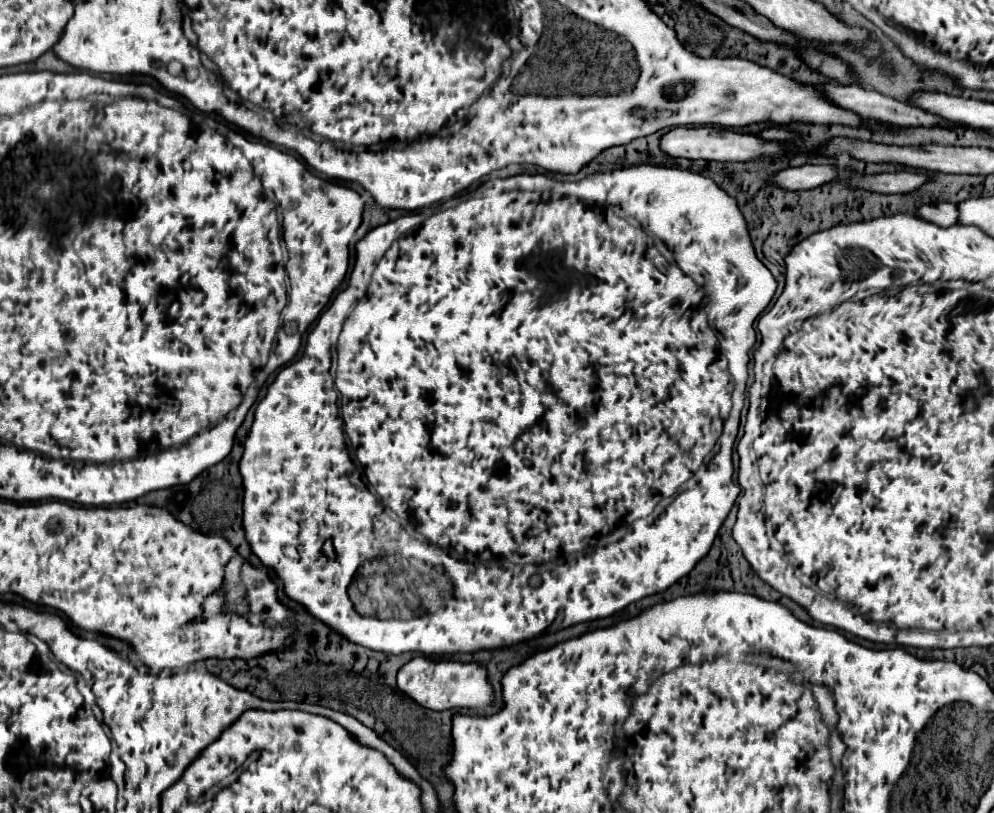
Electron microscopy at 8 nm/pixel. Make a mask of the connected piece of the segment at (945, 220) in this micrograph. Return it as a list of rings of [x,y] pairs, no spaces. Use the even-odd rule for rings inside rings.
[[[941,202],[941,204],[935,204],[935,206],[921,206],[919,208],[919,216],[927,222],[933,222],[941,228],[947,228],[947,226],[953,226],[959,222],[959,208],[951,202]]]

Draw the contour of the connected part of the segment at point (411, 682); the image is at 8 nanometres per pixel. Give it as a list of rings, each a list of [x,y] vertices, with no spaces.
[[[417,656],[409,660],[397,674],[397,686],[417,704],[429,710],[447,708],[485,708],[491,704],[493,688],[487,684],[487,672],[477,664],[459,664],[451,660],[429,660]]]

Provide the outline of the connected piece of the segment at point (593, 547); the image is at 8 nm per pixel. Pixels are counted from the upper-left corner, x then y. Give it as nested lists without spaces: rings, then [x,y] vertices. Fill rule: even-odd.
[[[641,164],[641,166],[629,166],[629,168],[619,168],[619,170],[613,170],[613,172],[597,172],[597,174],[591,174],[591,176],[587,176],[587,178],[585,178],[585,180],[581,180],[581,181],[578,181],[578,182],[568,182],[568,181],[566,181],[566,182],[555,182],[555,180],[553,180],[553,179],[552,179],[552,177],[550,177],[550,176],[549,176],[549,175],[548,175],[548,176],[546,176],[546,175],[545,175],[545,174],[519,174],[519,175],[515,175],[515,176],[511,176],[511,178],[503,178],[503,179],[500,179],[500,178],[497,178],[497,179],[495,179],[495,180],[493,180],[493,182],[485,182],[485,184],[483,184],[483,186],[481,186],[481,188],[479,188],[479,190],[477,190],[477,192],[475,192],[475,194],[473,194],[473,196],[469,196],[469,198],[467,198],[467,200],[465,200],[465,198],[464,198],[464,197],[462,197],[462,196],[457,196],[457,197],[454,197],[454,198],[453,198],[453,200],[452,200],[452,201],[446,201],[446,202],[444,202],[444,203],[442,203],[442,204],[440,204],[440,205],[439,205],[439,206],[438,206],[438,210],[437,210],[437,211],[435,211],[435,212],[433,212],[433,214],[431,214],[431,216],[427,216],[427,212],[426,212],[426,211],[422,211],[422,212],[420,212],[420,211],[415,211],[415,212],[409,212],[409,213],[407,213],[407,214],[406,214],[406,215],[404,215],[404,216],[402,216],[402,217],[400,217],[400,218],[398,218],[398,219],[396,219],[396,220],[393,220],[393,221],[392,221],[392,222],[387,222],[387,223],[386,223],[386,224],[383,224],[383,226],[377,226],[377,228],[373,228],[373,230],[369,230],[369,232],[367,232],[367,234],[365,234],[365,236],[363,236],[363,238],[361,238],[361,240],[359,240],[359,242],[357,242],[357,244],[355,244],[355,264],[354,264],[354,268],[353,268],[353,271],[352,271],[352,273],[351,273],[351,275],[350,275],[350,276],[349,276],[349,284],[347,284],[347,288],[345,288],[345,290],[343,290],[343,292],[339,292],[339,294],[337,294],[337,298],[335,298],[335,300],[333,300],[333,302],[331,302],[331,304],[329,304],[329,310],[325,310],[325,312],[323,312],[323,314],[321,314],[321,318],[319,318],[319,320],[317,320],[317,324],[315,324],[315,326],[313,326],[313,330],[311,330],[311,332],[309,332],[309,336],[307,336],[307,346],[305,346],[305,350],[303,350],[303,356],[301,356],[301,358],[299,358],[299,360],[297,360],[297,362],[293,362],[293,364],[289,364],[289,366],[285,366],[285,368],[283,368],[283,370],[281,370],[281,372],[279,372],[279,374],[277,374],[277,378],[275,378],[275,380],[273,380],[273,382],[271,382],[271,386],[269,386],[269,388],[267,388],[267,394],[265,394],[265,398],[263,398],[263,400],[261,400],[261,402],[259,402],[259,406],[257,406],[257,410],[255,410],[255,420],[253,420],[253,426],[251,426],[251,430],[249,430],[249,436],[247,436],[247,440],[245,440],[245,452],[243,452],[243,458],[241,458],[241,462],[239,462],[239,464],[241,464],[241,466],[239,466],[239,468],[241,468],[241,478],[243,478],[243,484],[245,484],[245,500],[243,500],[243,530],[245,530],[245,540],[247,540],[247,542],[249,542],[249,546],[251,546],[251,550],[253,550],[253,554],[255,554],[255,556],[257,556],[257,558],[259,558],[259,560],[261,560],[261,564],[263,564],[263,566],[269,566],[269,568],[271,568],[271,570],[273,570],[273,572],[275,572],[275,574],[277,574],[277,578],[279,578],[279,580],[281,580],[281,586],[283,586],[283,592],[285,592],[285,596],[287,596],[287,598],[289,598],[289,600],[295,600],[295,602],[297,602],[297,604],[301,604],[301,606],[303,606],[303,608],[305,608],[305,610],[307,610],[307,612],[309,612],[309,614],[311,614],[311,616],[313,616],[313,618],[317,618],[317,620],[321,620],[321,622],[323,622],[323,624],[329,624],[329,626],[333,626],[333,628],[335,628],[335,630],[337,630],[337,634],[341,634],[341,636],[345,636],[345,638],[347,638],[347,640],[349,640],[349,642],[353,642],[353,644],[357,644],[357,646],[363,646],[363,648],[369,648],[369,650],[377,650],[377,652],[385,652],[385,654],[395,654],[395,656],[399,656],[399,654],[403,654],[403,652],[419,652],[419,654],[425,654],[425,656],[445,656],[445,654],[457,654],[457,652],[469,652],[469,654],[471,654],[471,652],[477,652],[477,650],[493,650],[493,648],[503,648],[503,646],[513,646],[513,644],[517,644],[517,642],[523,642],[523,640],[531,640],[531,638],[535,638],[535,636],[539,636],[539,634],[543,634],[543,632],[553,632],[553,630],[563,630],[563,628],[569,628],[569,626],[573,626],[573,624],[581,624],[581,622],[591,622],[591,620],[597,620],[597,618],[607,618],[607,616],[613,616],[613,614],[615,614],[615,612],[619,612],[619,610],[623,610],[623,608],[625,608],[625,606],[629,606],[629,604],[631,604],[631,602],[637,602],[637,600],[641,600],[641,598],[645,598],[645,596],[651,596],[651,594],[659,594],[659,592],[663,592],[663,590],[667,590],[667,588],[669,588],[669,586],[673,586],[673,584],[675,584],[675,582],[679,582],[679,580],[681,580],[681,578],[683,578],[683,576],[687,576],[687,574],[689,574],[689,572],[691,572],[691,570],[693,570],[693,568],[695,568],[695,564],[697,564],[697,562],[699,562],[699,560],[701,560],[701,558],[705,558],[705,556],[707,556],[707,552],[709,552],[709,548],[711,548],[711,544],[713,544],[713,540],[715,540],[715,536],[717,536],[717,530],[719,530],[719,528],[721,528],[721,524],[723,524],[723,520],[725,520],[725,518],[727,518],[727,514],[729,514],[729,510],[731,510],[731,508],[733,508],[733,504],[735,504],[735,498],[737,498],[737,496],[739,496],[739,492],[741,492],[741,488],[739,488],[739,486],[737,486],[737,484],[735,484],[735,482],[733,482],[733,462],[731,462],[731,452],[733,452],[733,444],[735,444],[735,438],[737,438],[737,430],[739,430],[739,414],[741,414],[741,408],[743,408],[743,400],[745,400],[745,384],[747,384],[747,378],[749,378],[749,372],[747,372],[747,364],[749,364],[749,350],[751,350],[751,348],[753,348],[753,344],[755,344],[755,328],[753,328],[753,322],[755,322],[755,320],[757,320],[757,316],[759,316],[759,314],[761,314],[761,312],[763,312],[763,310],[765,310],[765,306],[767,306],[767,304],[769,304],[769,302],[771,302],[771,298],[773,298],[773,294],[775,294],[775,288],[777,288],[777,282],[775,282],[775,278],[773,278],[773,274],[771,274],[771,272],[769,272],[769,270],[767,270],[767,268],[765,268],[765,266],[763,266],[763,264],[761,264],[761,262],[759,262],[759,260],[757,260],[757,256],[755,256],[755,250],[753,250],[753,244],[751,244],[751,238],[749,238],[749,232],[747,232],[747,224],[745,224],[745,218],[743,218],[743,214],[741,214],[741,210],[739,210],[739,206],[737,206],[737,202],[735,202],[735,198],[731,198],[731,196],[729,196],[729,194],[727,194],[727,192],[723,192],[723,190],[721,190],[721,188],[719,188],[719,186],[717,186],[717,184],[715,184],[715,182],[713,182],[713,180],[711,180],[711,178],[707,178],[707,176],[701,176],[701,174],[697,174],[697,172],[689,172],[689,170],[679,170],[679,168],[665,168],[665,166],[651,166],[651,164]],[[557,184],[561,184],[561,186],[562,186],[562,187],[561,187],[561,188],[563,188],[563,191],[562,191],[562,192],[555,192],[555,190],[553,190],[553,188],[554,188],[554,187],[553,187],[553,186],[557,186]],[[609,206],[617,206],[617,208],[621,208],[621,210],[623,210],[623,212],[625,212],[625,216],[631,216],[631,218],[635,218],[635,220],[639,220],[639,224],[635,224],[635,226],[633,226],[633,224],[631,224],[631,222],[627,222],[627,220],[625,220],[625,218],[621,218],[621,216],[619,216],[619,214],[617,214],[617,212],[613,212],[613,210],[611,210],[611,208],[609,208]],[[653,236],[657,236],[657,238],[661,238],[661,240],[663,240],[663,242],[665,242],[665,244],[667,244],[667,246],[669,246],[669,248],[671,248],[671,250],[673,250],[673,252],[675,252],[675,264],[671,264],[671,262],[667,262],[667,260],[665,260],[665,256],[663,256],[663,254],[661,254],[661,252],[659,252],[659,250],[657,250],[657,246],[655,246],[655,240],[653,240]],[[551,248],[553,248],[553,250],[561,250],[561,252],[565,252],[565,254],[567,254],[567,266],[565,266],[565,264],[563,264],[563,260],[561,260],[561,258],[559,258],[559,256],[549,256],[549,252],[547,252],[547,250],[551,250]],[[537,250],[543,250],[543,252],[547,252],[547,254],[543,254],[543,256],[541,256],[541,254],[539,254],[539,256],[533,256],[533,252],[537,252]],[[335,324],[343,324],[343,332],[341,332],[341,336],[339,336],[339,342],[337,342],[337,374],[335,374],[335,386],[337,386],[337,388],[339,388],[339,392],[341,392],[341,418],[343,418],[343,430],[341,430],[341,418],[339,418],[339,400],[337,400],[337,392],[335,392],[335,390],[333,390],[333,378],[331,378],[331,374],[329,374],[329,368],[331,368],[331,345],[332,345],[332,335],[333,335],[333,329],[334,329],[334,326],[335,326]],[[343,434],[345,434],[345,438],[347,438],[347,440],[349,440],[349,444],[351,444],[351,448],[353,448],[353,450],[355,450],[355,460],[357,460],[357,462],[359,462],[359,464],[361,464],[361,466],[367,466],[367,468],[365,468],[365,476],[367,476],[367,482],[369,482],[369,484],[371,484],[371,486],[373,486],[373,488],[371,488],[371,486],[369,486],[369,488],[367,488],[367,484],[365,484],[365,482],[363,482],[363,474],[361,474],[361,472],[359,472],[359,470],[357,470],[357,466],[355,466],[355,464],[353,464],[353,460],[351,460],[351,456],[349,456],[349,450],[347,450],[347,446],[345,446],[345,442],[343,442]],[[685,482],[687,482],[687,483],[688,483],[688,484],[687,484],[687,488],[685,488],[685,490],[683,490],[683,492],[681,492],[681,494],[679,494],[679,496],[677,496],[677,498],[675,498],[675,500],[673,500],[673,502],[671,502],[671,504],[669,504],[669,506],[667,506],[667,508],[665,508],[665,510],[663,510],[663,512],[661,512],[661,514],[659,514],[659,516],[657,516],[657,518],[655,518],[655,520],[653,520],[653,516],[651,516],[651,514],[653,514],[653,510],[655,510],[655,508],[657,508],[657,506],[659,506],[659,504],[661,504],[661,502],[665,502],[665,500],[669,500],[669,498],[671,498],[671,496],[675,496],[675,494],[677,494],[677,490],[679,490],[679,488],[681,488],[681,486],[683,486],[683,484],[685,484]],[[385,508],[389,508],[389,510],[393,510],[393,512],[395,512],[395,514],[397,514],[397,516],[399,516],[399,518],[401,518],[401,520],[409,520],[409,522],[411,522],[411,524],[413,524],[413,526],[415,526],[415,522],[417,522],[417,528],[415,528],[415,530],[417,530],[417,532],[419,532],[419,534],[421,534],[421,536],[423,536],[423,538],[425,538],[425,540],[417,540],[417,538],[411,538],[411,536],[409,536],[409,534],[407,534],[407,532],[405,532],[405,528],[403,528],[403,526],[401,526],[401,524],[399,524],[399,522],[395,522],[395,520],[391,520],[391,518],[389,518],[389,516],[387,516],[387,514],[383,514],[383,510],[385,510]],[[617,530],[625,530],[625,536],[623,536],[623,538],[621,538],[621,540],[617,540],[617,542],[611,542],[611,544],[607,544],[607,546],[599,546],[599,540],[601,540],[601,538],[603,538],[603,536],[609,536],[609,534],[613,534],[613,532],[617,532]],[[327,540],[331,540],[331,544],[333,544],[333,550],[335,550],[335,558],[327,558],[327,556],[325,556],[325,554],[323,554],[323,544],[325,544],[325,542],[327,542]],[[387,554],[399,554],[399,556],[405,556],[405,558],[419,558],[419,560],[425,560],[425,562],[431,562],[431,564],[439,564],[439,566],[443,566],[443,568],[445,568],[445,574],[447,574],[447,576],[449,576],[449,580],[451,580],[451,584],[453,584],[453,594],[451,594],[451,598],[447,598],[447,600],[445,600],[445,602],[443,602],[443,606],[441,606],[441,608],[439,608],[439,610],[437,610],[437,612],[435,612],[435,614],[427,614],[427,616],[421,616],[421,618],[413,618],[413,620],[407,620],[407,622],[401,622],[401,620],[379,620],[379,618],[365,618],[365,616],[359,616],[359,614],[357,614],[357,612],[355,612],[355,608],[353,608],[353,606],[351,606],[351,602],[349,602],[349,598],[347,598],[347,586],[349,586],[349,580],[351,580],[351,578],[353,578],[353,574],[355,574],[355,570],[357,570],[357,568],[359,568],[359,566],[361,566],[361,564],[363,564],[363,562],[365,562],[365,560],[369,560],[369,556],[387,556]],[[545,564],[551,564],[551,566],[553,566],[553,564],[557,564],[557,566],[555,566],[555,568],[549,568],[549,570],[547,570],[547,568],[545,568]]]

